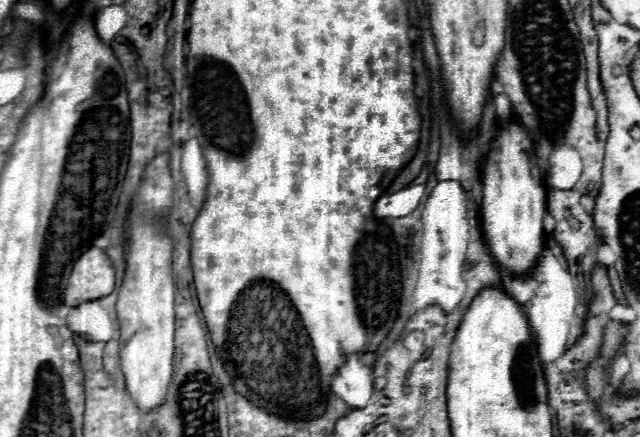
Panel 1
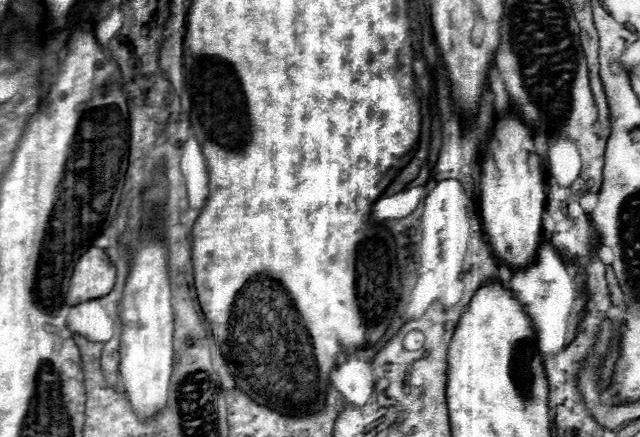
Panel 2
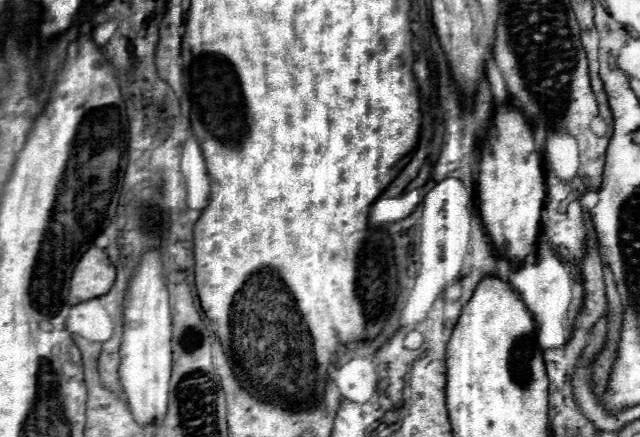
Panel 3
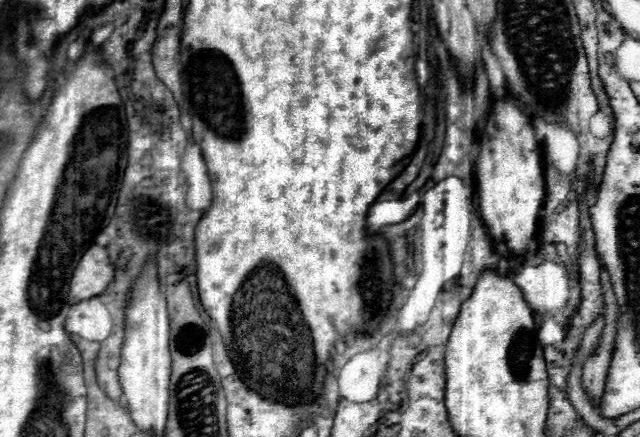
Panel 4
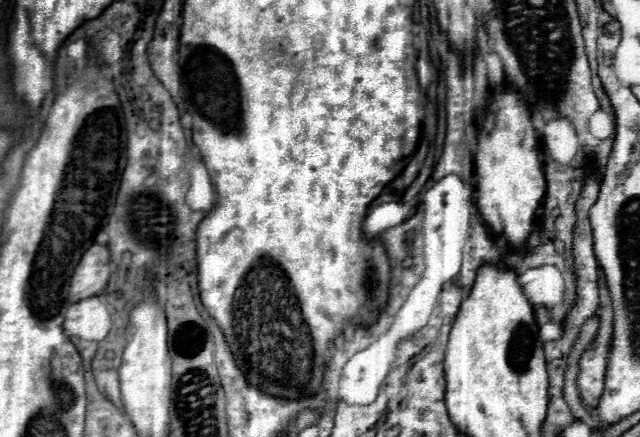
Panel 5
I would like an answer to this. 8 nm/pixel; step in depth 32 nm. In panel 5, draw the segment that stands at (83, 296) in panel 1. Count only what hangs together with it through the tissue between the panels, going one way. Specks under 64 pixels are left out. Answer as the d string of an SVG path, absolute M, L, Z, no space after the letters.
M92 244L92 248L84 252L82 260L74 268L68 302L74 304L78 300L102 294L108 286L110 276L112 276L112 268L110 268L108 248L102 244Z

